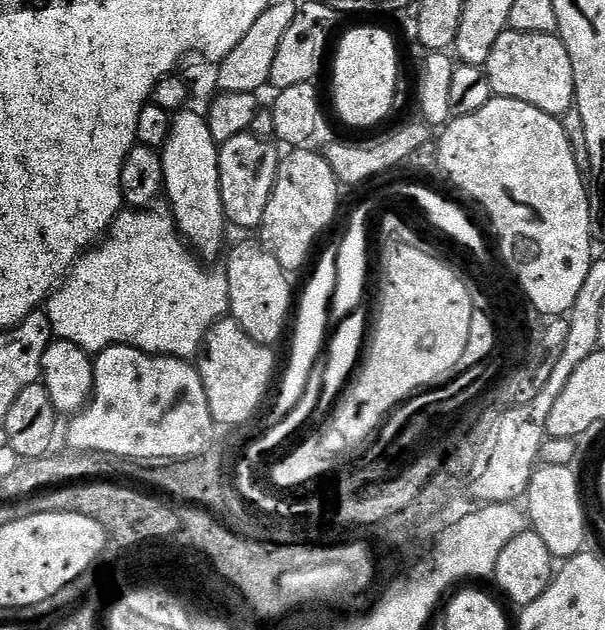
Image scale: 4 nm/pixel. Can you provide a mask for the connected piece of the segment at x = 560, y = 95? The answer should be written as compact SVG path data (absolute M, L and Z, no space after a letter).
M507 29L500 33L496 45L492 45L492 57L488 57L484 70L497 98L524 101L555 117L571 114L574 106L572 57L568 57L568 49L564 49L557 34L520 33Z

